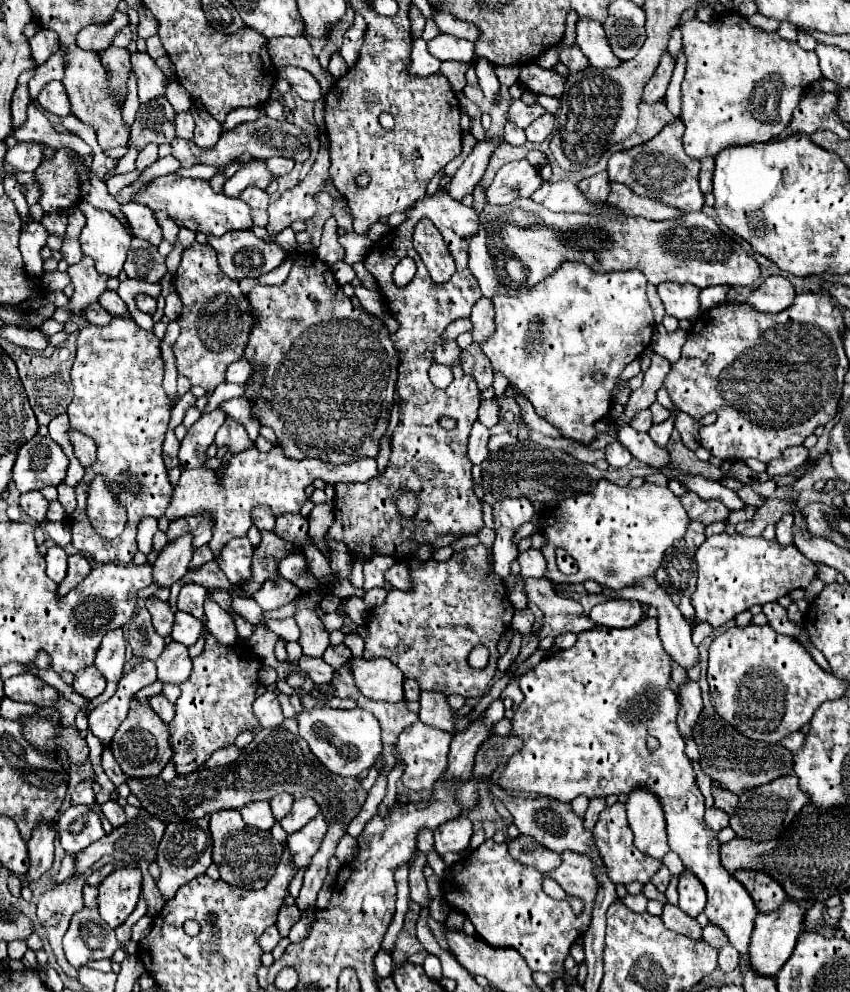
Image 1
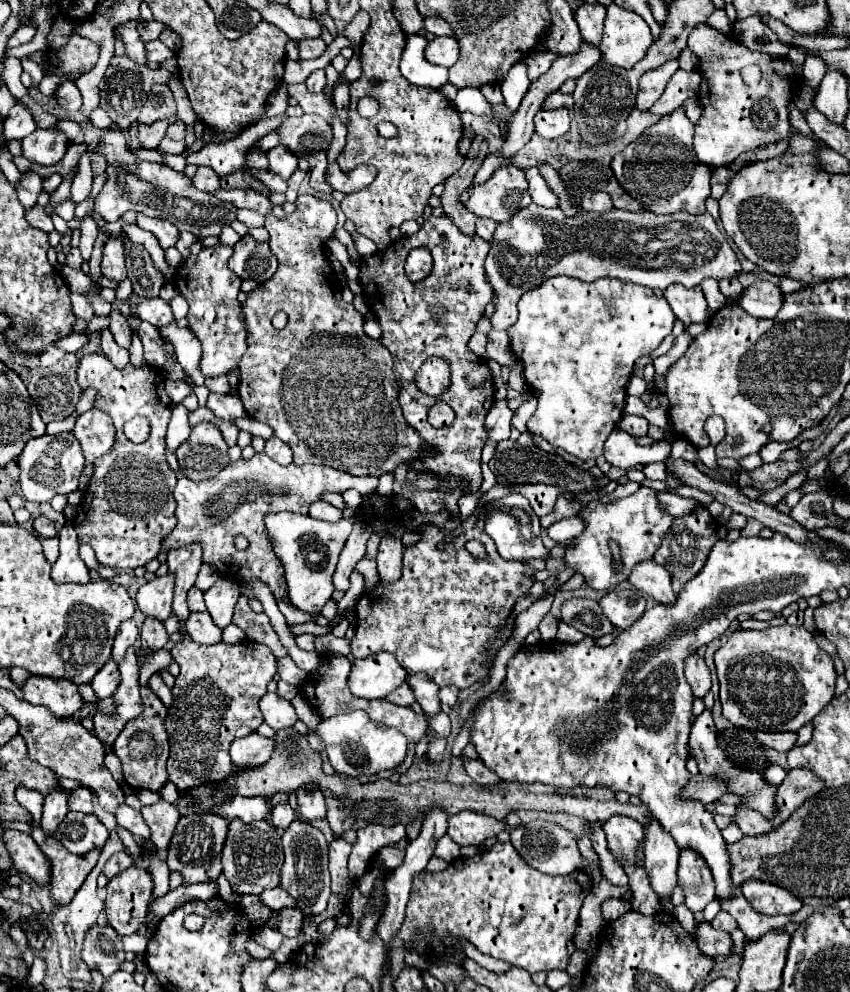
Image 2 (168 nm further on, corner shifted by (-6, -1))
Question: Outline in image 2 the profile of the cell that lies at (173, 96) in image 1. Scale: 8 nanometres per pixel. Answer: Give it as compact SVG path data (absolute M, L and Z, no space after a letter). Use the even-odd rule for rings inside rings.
M172 116L170 120L156 120L154 124L138 124L138 130L140 130L138 138L144 144L144 148L156 150L158 142L164 138L164 130L168 122L174 122L174 120L178 120L178 116Z

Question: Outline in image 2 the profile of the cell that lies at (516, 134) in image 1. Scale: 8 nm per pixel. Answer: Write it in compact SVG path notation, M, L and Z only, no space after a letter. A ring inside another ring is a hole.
M522 60L508 70L508 74L504 76L504 80L500 84L504 102L512 112L516 112L516 108L520 106L528 88L530 88L530 80L526 76L526 60Z

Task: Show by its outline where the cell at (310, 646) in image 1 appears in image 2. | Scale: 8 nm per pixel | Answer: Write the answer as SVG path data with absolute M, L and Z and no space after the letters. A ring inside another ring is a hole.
M278 512L278 514L268 514L264 522L274 546L274 554L284 566L290 602L302 612L310 612L316 618L334 592L332 576L338 564L338 556L344 548L344 542L352 532L352 520L324 522L308 514Z

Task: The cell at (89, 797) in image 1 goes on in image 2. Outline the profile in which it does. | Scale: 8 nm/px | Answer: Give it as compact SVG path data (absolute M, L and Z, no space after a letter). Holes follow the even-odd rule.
M72 790L70 798L68 798L68 806L74 812L82 812L82 814L92 814L94 804L92 804L92 794L86 790Z

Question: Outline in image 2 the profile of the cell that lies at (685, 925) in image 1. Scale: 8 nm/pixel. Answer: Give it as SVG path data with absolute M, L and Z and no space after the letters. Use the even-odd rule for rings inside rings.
M708 922L698 924L696 942L698 942L698 948L708 956L730 956L732 954L730 934L712 928Z

